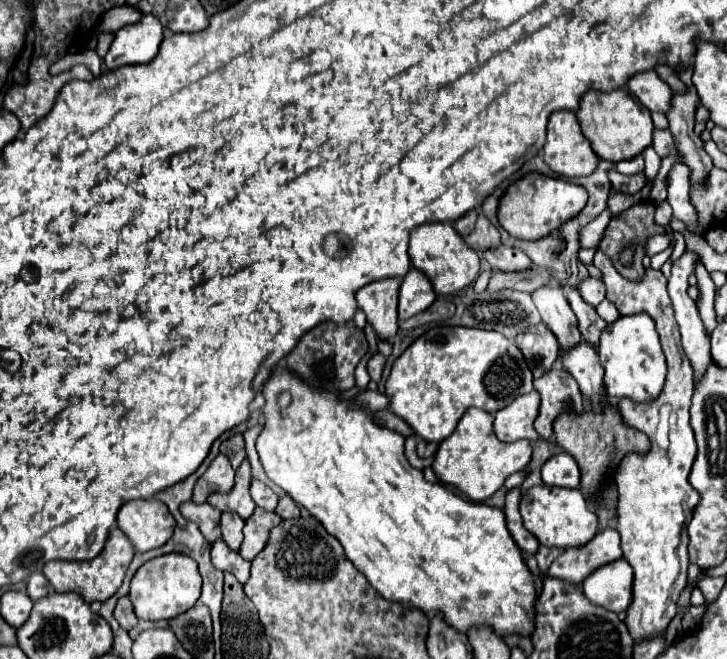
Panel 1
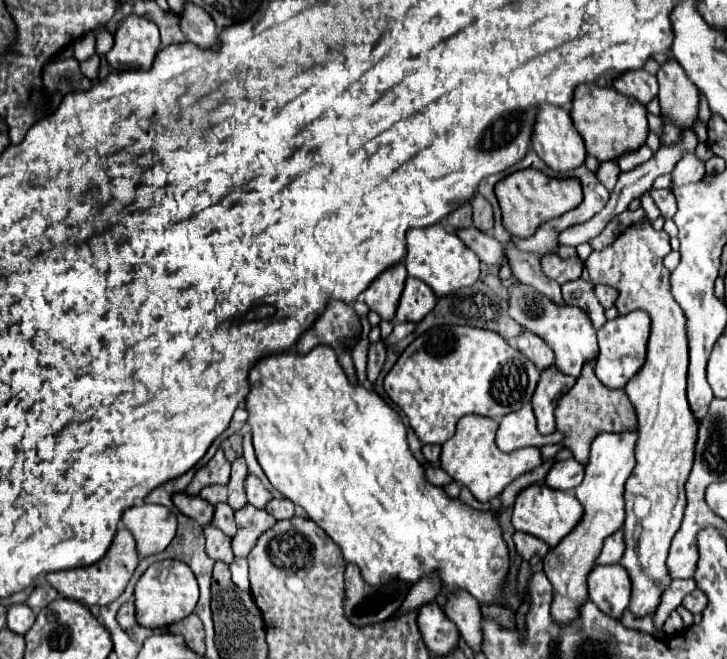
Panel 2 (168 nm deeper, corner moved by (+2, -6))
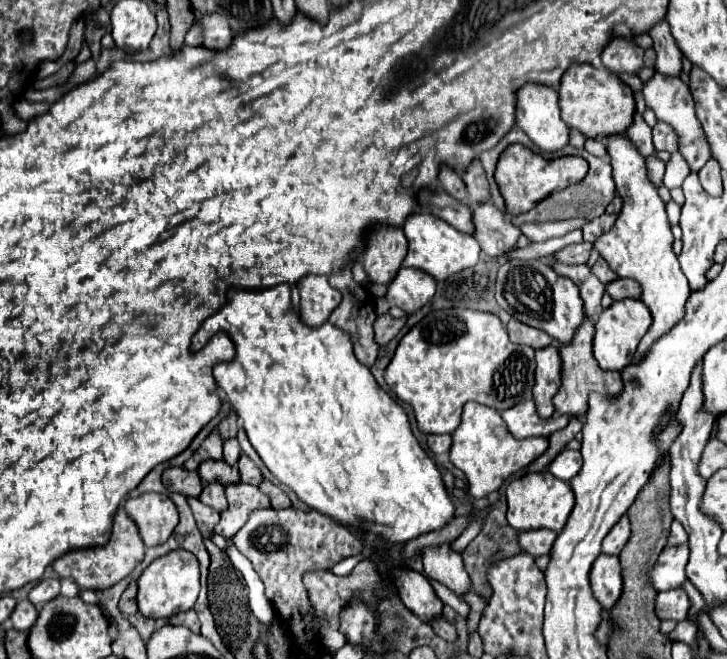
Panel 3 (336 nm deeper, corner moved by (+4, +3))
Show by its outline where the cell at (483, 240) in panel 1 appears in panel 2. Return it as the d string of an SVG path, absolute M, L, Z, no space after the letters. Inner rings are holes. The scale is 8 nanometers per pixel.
M475 193L475 197L471 199L471 205L473 205L473 225L483 233L491 233L493 231L491 203L481 193Z

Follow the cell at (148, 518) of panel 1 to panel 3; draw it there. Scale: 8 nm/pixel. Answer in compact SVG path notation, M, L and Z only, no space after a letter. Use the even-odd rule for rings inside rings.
M141 494L125 502L125 512L133 518L139 528L139 536L145 546L163 544L179 522L175 504L167 494Z

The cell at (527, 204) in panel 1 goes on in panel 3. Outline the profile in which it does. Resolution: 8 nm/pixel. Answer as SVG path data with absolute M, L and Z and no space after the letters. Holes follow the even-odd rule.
M513 144L513 148L507 148L501 154L501 160L495 170L495 180L497 180L501 196L505 198L507 212L511 216L517 216L517 214L529 212L537 202L545 200L545 196L565 190L569 184L581 182L585 178L585 172L587 172L587 162L579 156L565 156L565 158L557 158L549 162L525 146Z

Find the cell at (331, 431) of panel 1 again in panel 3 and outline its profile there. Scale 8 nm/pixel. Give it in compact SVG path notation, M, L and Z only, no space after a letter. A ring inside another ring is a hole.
M273 286L273 288L265 288L265 290L229 290L227 296L227 304L213 316L209 316L201 328L197 330L197 334L193 336L193 346L191 350L199 350L201 344L205 344L215 332L227 332L231 336L231 340L235 342L237 348L237 356L233 362L229 364L217 364L215 366L215 380L217 384L227 392L229 402L235 406L237 416L243 420L243 428L247 428L247 438L253 444L253 448L257 450L257 454L261 456L263 464L269 468L269 472L285 486L289 486L301 502L305 502L309 508L317 510L323 516L329 516L331 520L355 530L361 534L363 540L363 552L361 556L367 558L375 552L377 540L385 540L387 548L393 548L397 544L405 544L421 534L427 532L437 532L441 528L445 528L453 518L455 518L455 504L443 484L443 478L439 476L437 466L433 464L433 460L425 454L425 450L419 446L417 438L411 432L409 426L409 418L405 414L405 410L385 392L379 388L379 384L375 382L373 374L369 372L367 366L359 364L355 354L353 354L353 346L349 336L345 336L345 332L341 332L339 328L333 328L333 324L323 324L321 328L309 328L305 324L301 324L299 316L293 310L291 304L291 288L289 286Z

